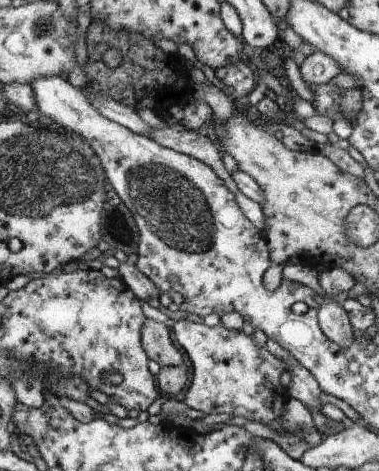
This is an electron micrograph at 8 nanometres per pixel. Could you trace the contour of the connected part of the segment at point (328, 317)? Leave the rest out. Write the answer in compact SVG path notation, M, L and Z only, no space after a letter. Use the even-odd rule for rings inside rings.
M326 300L324 305L319 307L317 318L321 330L330 341L336 342L342 349L346 349L351 344L355 333L343 304Z

